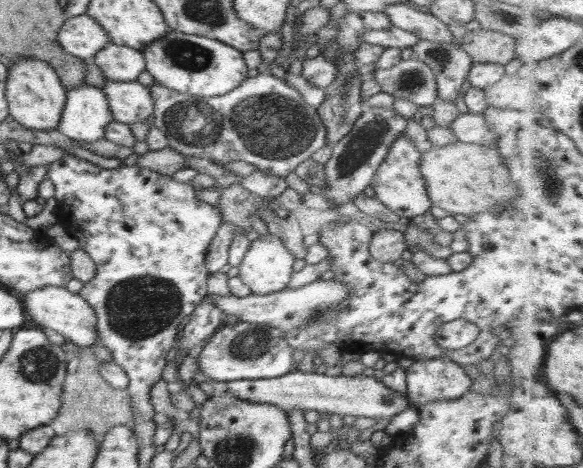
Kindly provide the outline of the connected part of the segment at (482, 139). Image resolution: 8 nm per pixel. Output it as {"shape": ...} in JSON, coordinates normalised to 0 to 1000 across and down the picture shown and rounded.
{"shape":[[[789,241],[770,271],[789,303],[846,312],[852,295],[827,241]]]}

